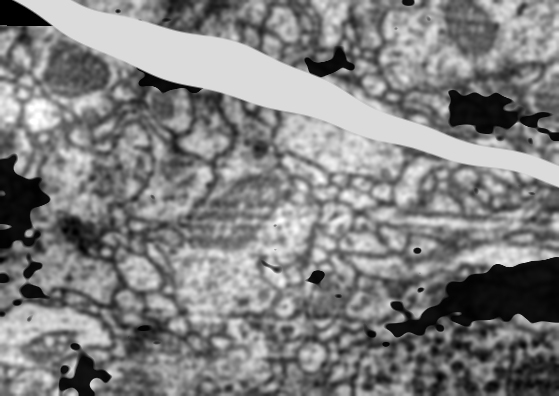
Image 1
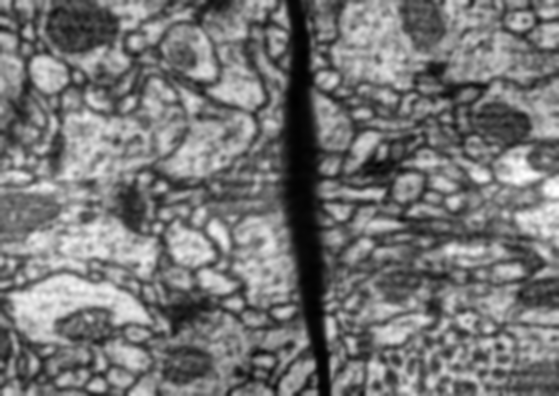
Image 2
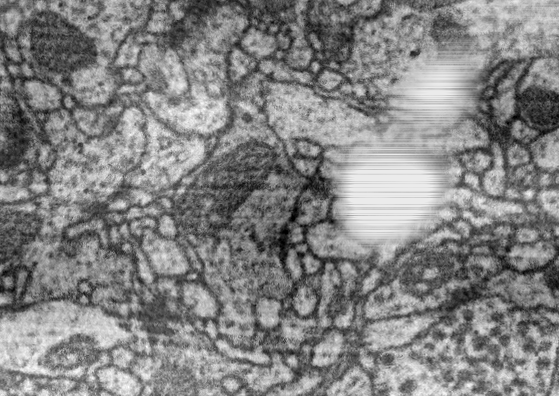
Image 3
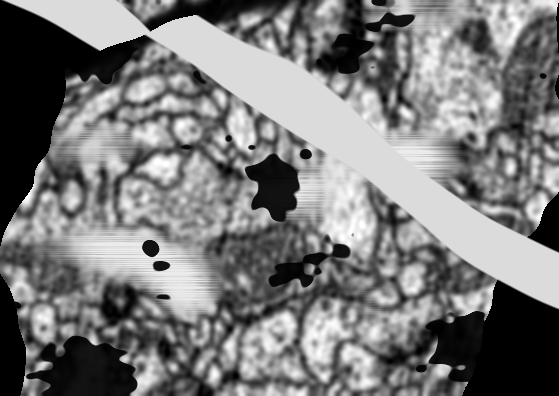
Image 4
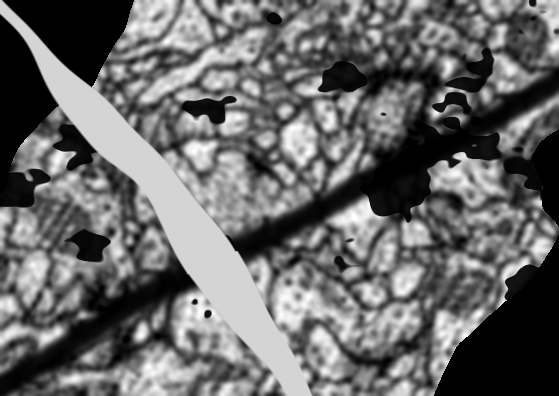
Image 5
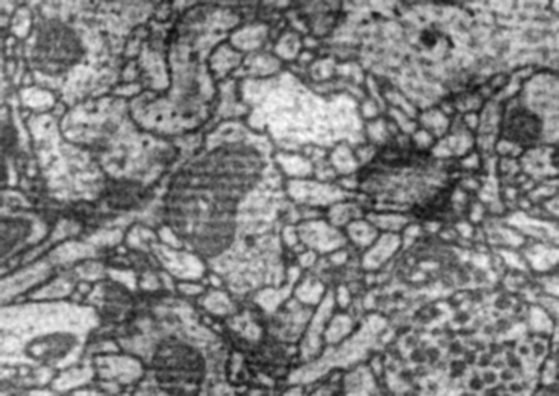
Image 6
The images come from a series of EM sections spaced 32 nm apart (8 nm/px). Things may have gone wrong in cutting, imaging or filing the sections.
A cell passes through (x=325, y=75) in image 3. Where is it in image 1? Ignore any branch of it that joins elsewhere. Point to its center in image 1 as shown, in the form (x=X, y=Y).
(x=361, y=67)

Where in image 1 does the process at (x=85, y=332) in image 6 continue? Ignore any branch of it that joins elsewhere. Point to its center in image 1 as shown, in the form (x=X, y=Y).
(x=4, y=339)

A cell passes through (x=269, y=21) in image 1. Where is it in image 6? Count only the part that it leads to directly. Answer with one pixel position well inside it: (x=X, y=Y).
(x=249, y=38)

